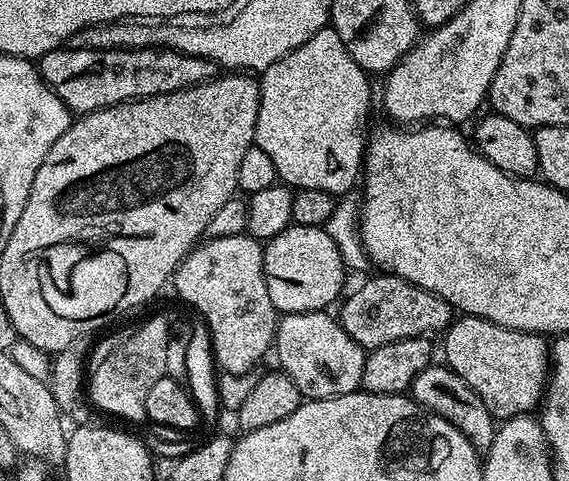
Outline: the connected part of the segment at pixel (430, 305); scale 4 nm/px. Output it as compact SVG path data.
M376 275L380 276L372 276L361 288L349 291L339 305L338 321L358 346L371 350L415 336L432 338L435 332L443 333L452 323L454 309L438 294L422 290L400 276Z

